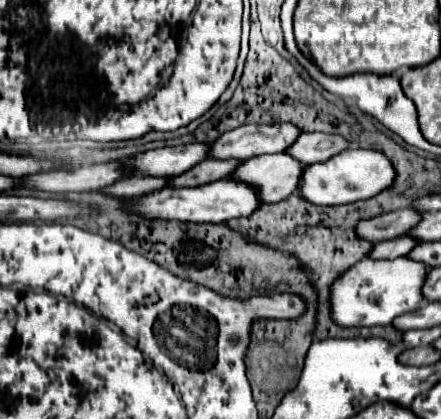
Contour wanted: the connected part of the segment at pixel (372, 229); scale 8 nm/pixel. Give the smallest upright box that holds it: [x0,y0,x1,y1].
[356,209,420,243]

